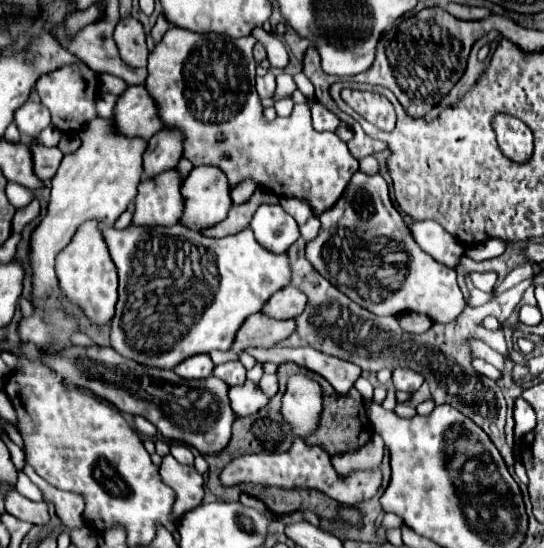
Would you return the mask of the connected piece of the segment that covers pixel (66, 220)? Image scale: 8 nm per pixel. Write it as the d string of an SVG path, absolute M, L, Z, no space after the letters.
M96 119L88 125L84 125L84 129L78 133L78 137L82 139L82 145L70 153L64 155L56 177L52 179L52 189L50 189L50 199L48 199L48 209L46 209L46 217L42 219L42 223L36 227L34 235L32 235L32 267L34 267L34 307L36 313L30 319L22 319L20 323L20 339L22 341L32 341L36 347L40 349L66 349L70 343L70 335L76 331L76 323L74 319L68 319L58 303L60 287L56 281L56 273L54 273L54 259L56 255L70 243L74 231L86 223L86 221L96 221L100 225L114 225L116 219L126 211L126 207L134 201L136 197L136 187L142 179L144 167L142 167L142 155L148 147L146 139L140 137L126 137L122 133L116 131L114 121L112 119Z

